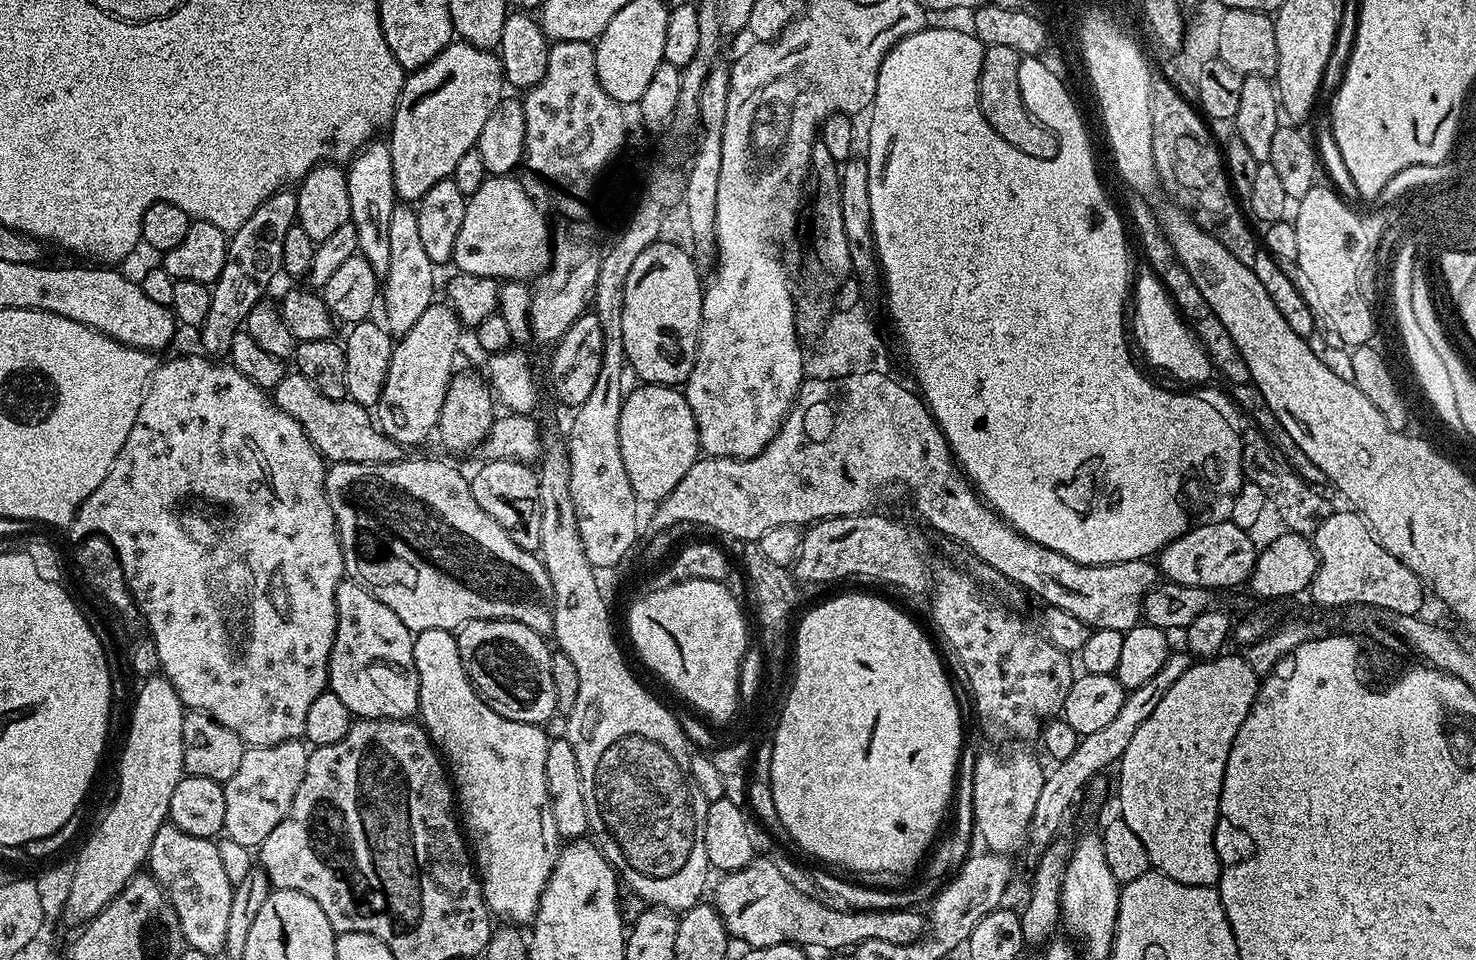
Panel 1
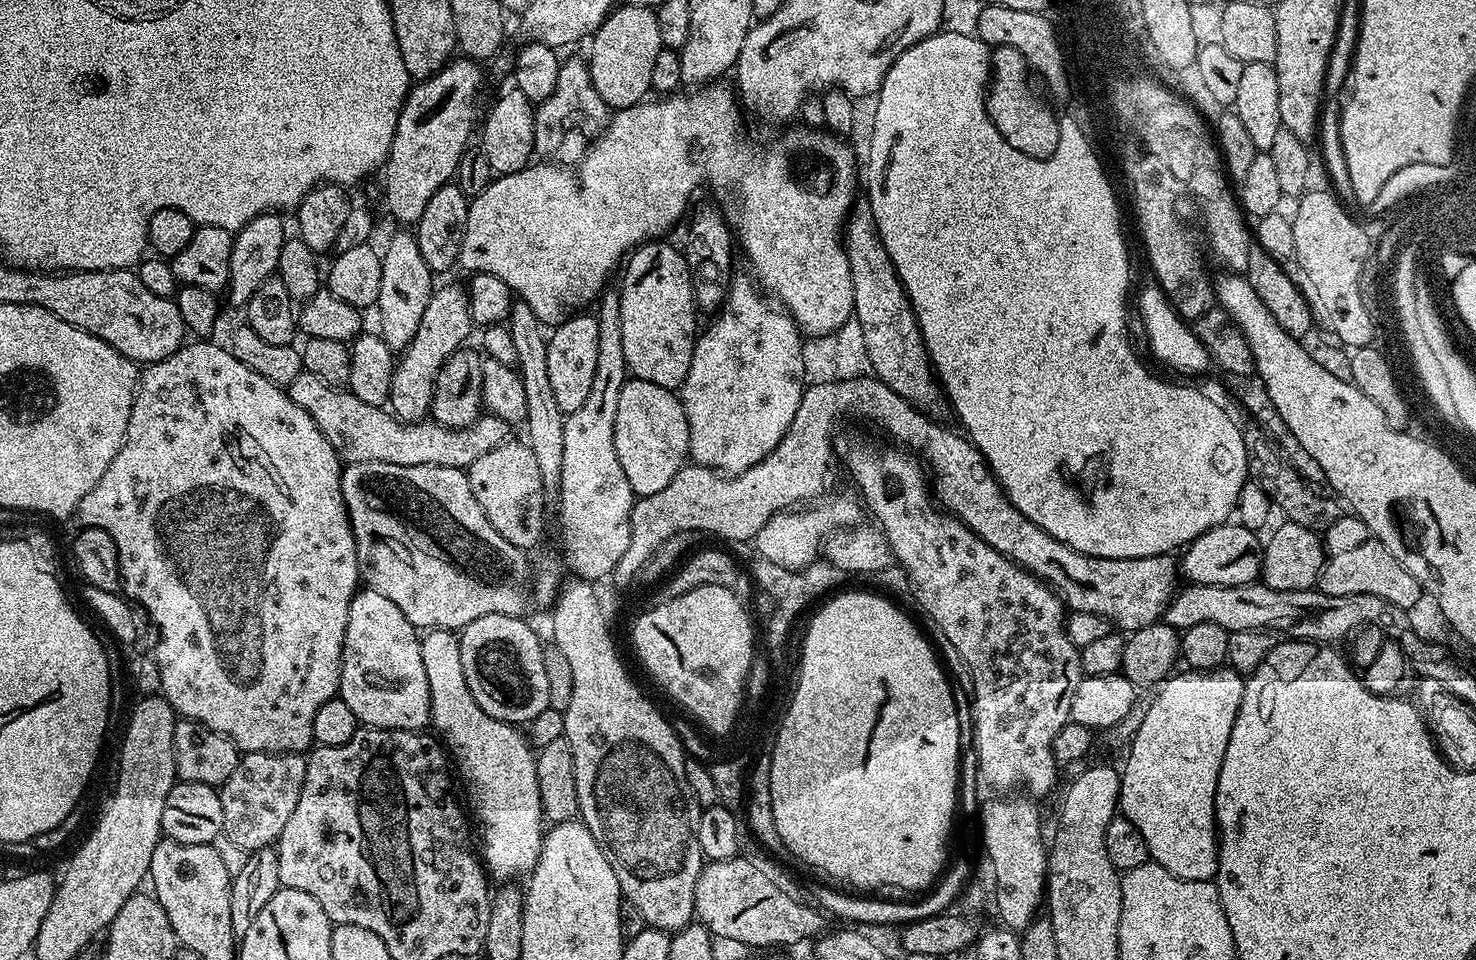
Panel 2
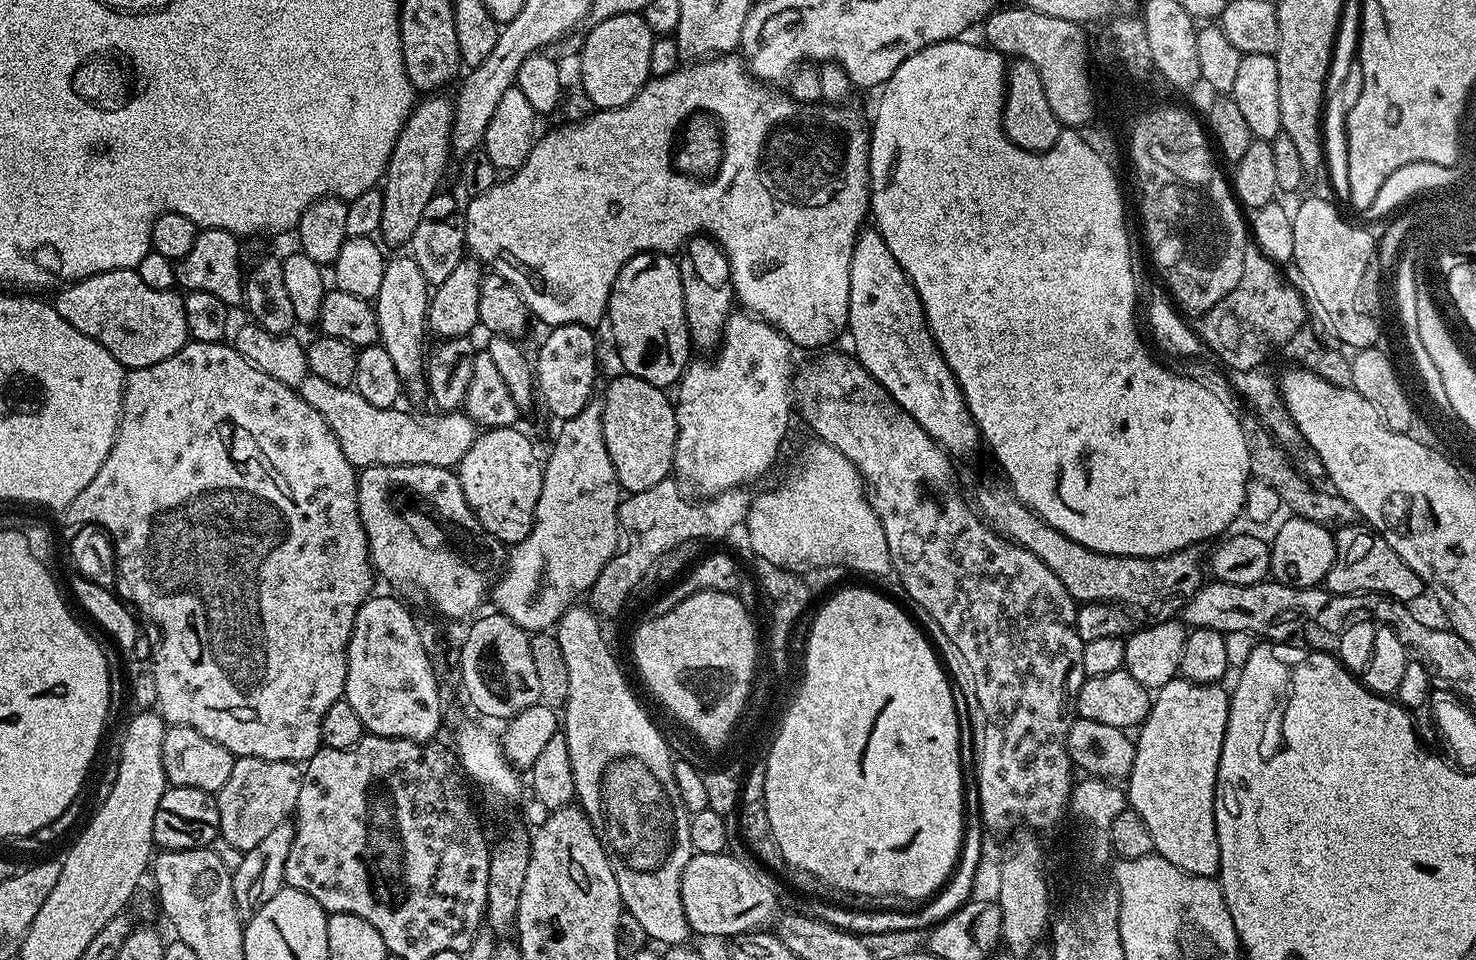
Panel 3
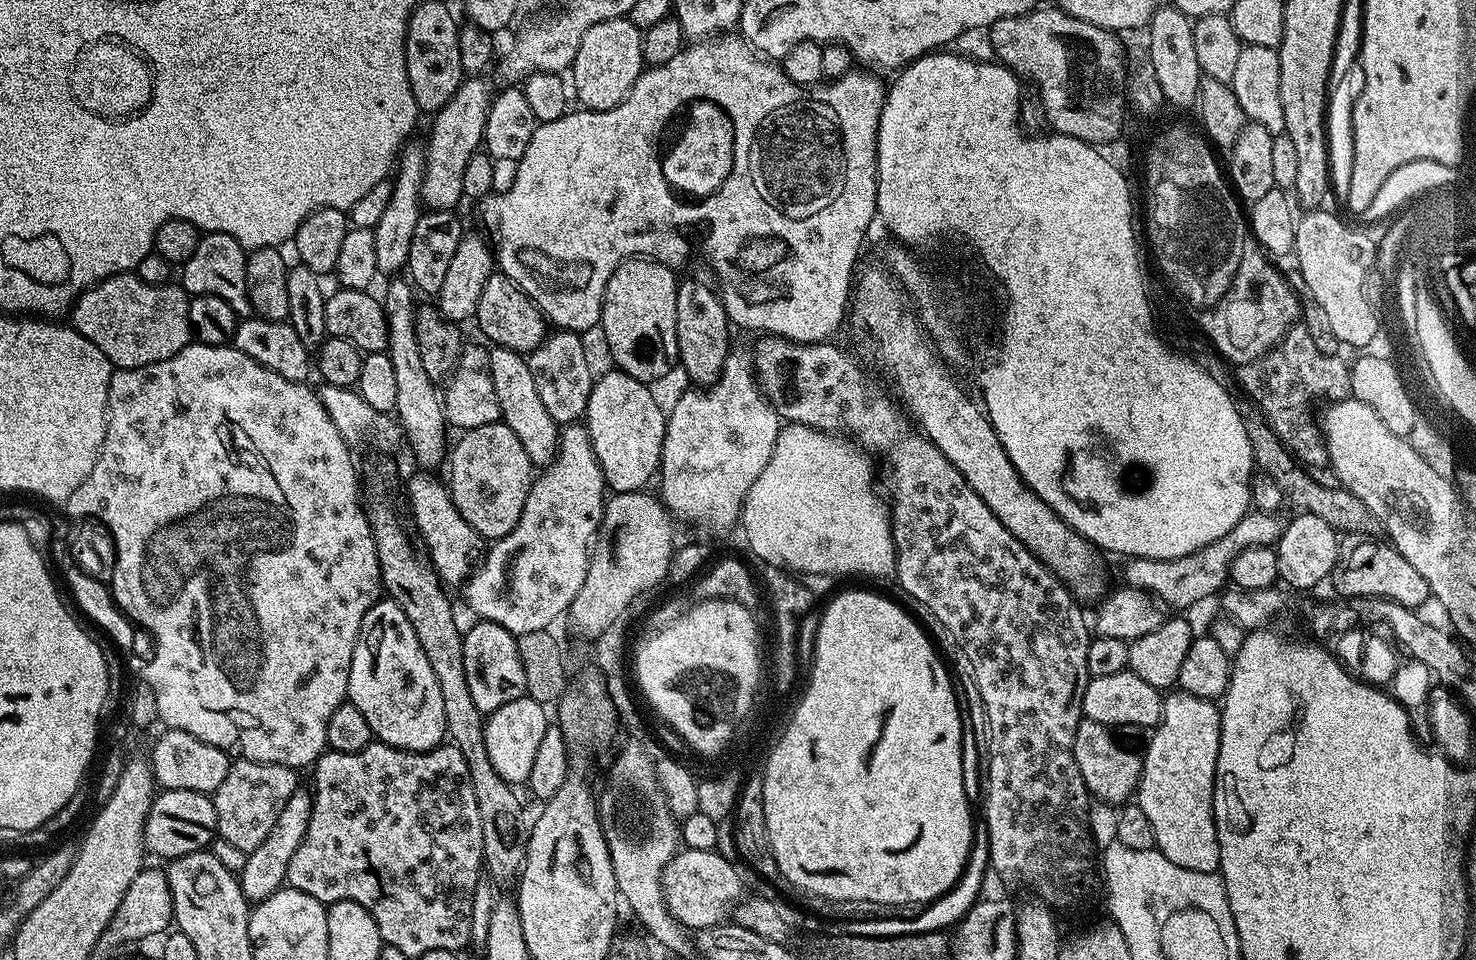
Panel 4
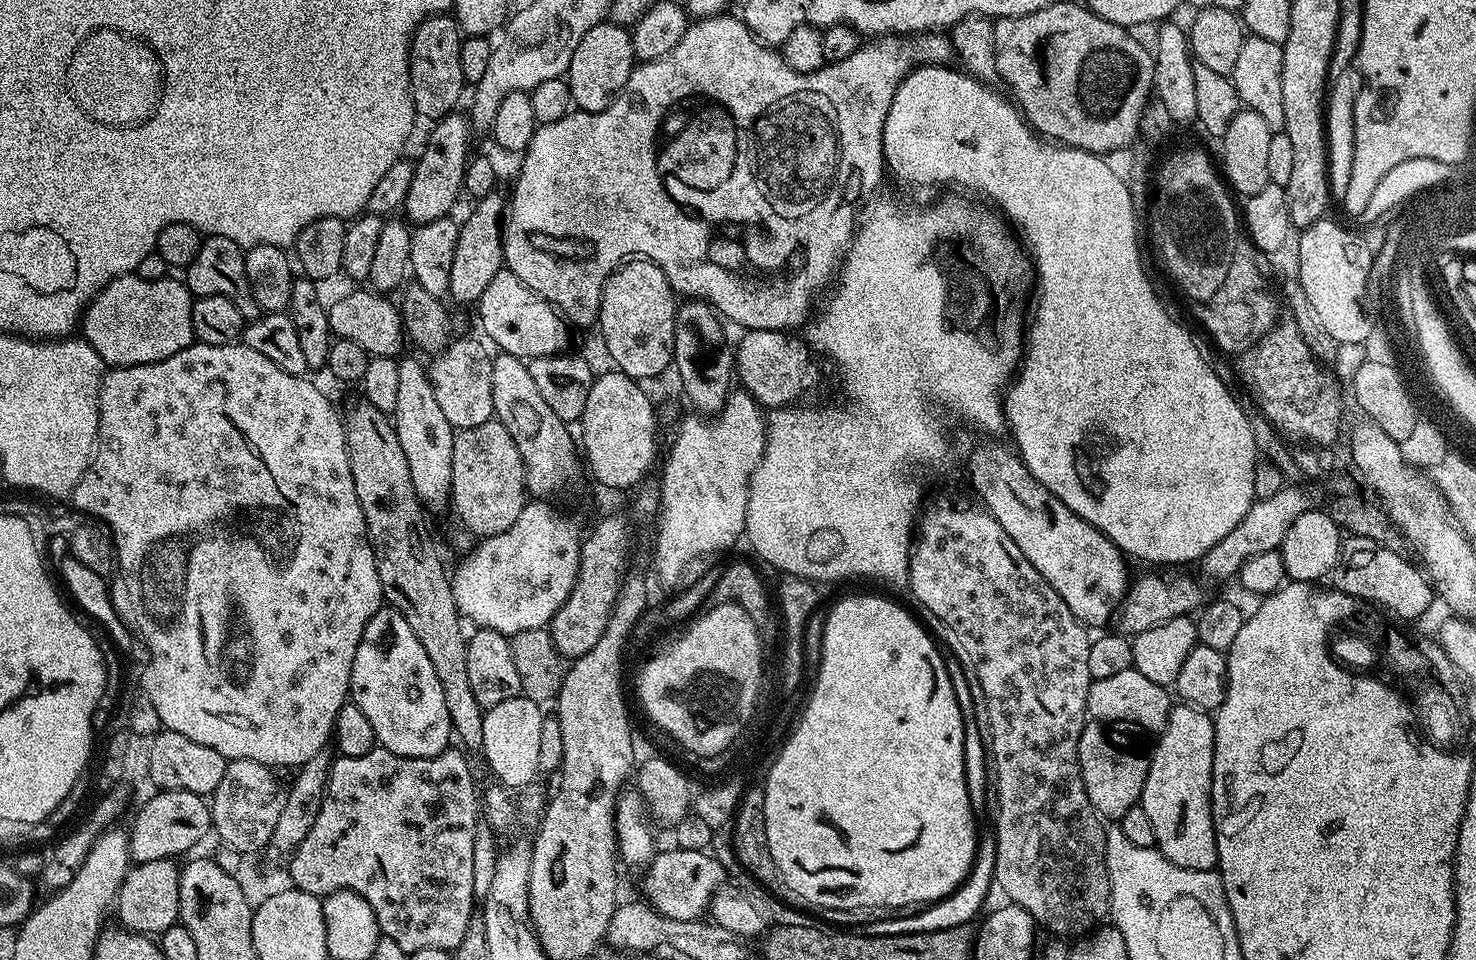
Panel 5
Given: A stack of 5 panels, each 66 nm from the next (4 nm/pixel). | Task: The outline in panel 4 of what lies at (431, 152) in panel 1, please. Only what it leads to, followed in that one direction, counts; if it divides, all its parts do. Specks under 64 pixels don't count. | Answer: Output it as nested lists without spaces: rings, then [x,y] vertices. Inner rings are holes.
[[[405,143],[394,168],[394,179],[392,180],[392,193],[390,202],[386,205],[386,211],[382,213],[382,218],[378,218],[374,234],[374,251],[378,266],[377,273],[392,272],[388,274],[400,274],[405,271],[408,259],[410,258],[410,242],[414,242],[414,226],[418,226],[418,218],[422,214],[422,201],[420,199],[420,183],[424,177],[424,148],[421,145]]]

